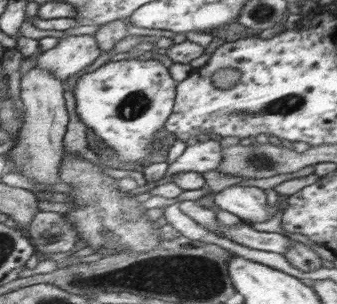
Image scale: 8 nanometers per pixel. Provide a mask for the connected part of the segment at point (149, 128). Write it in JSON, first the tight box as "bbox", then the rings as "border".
{"bbox":[70,56,177,164],"border":[[[127,56],[82,74],[70,91],[75,99],[76,114],[83,123],[93,128],[121,160],[141,164],[151,153],[155,133],[165,128],[165,122],[171,116],[175,86],[177,82],[160,61],[149,56]]]}

